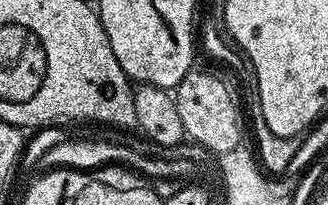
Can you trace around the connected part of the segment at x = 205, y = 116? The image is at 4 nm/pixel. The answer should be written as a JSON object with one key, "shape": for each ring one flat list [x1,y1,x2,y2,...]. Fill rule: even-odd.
{"shape":[[192,69,173,88,172,96,180,113,187,140,195,139,202,147,215,153,234,150,243,142,242,115,230,87,218,75,210,71]]}

